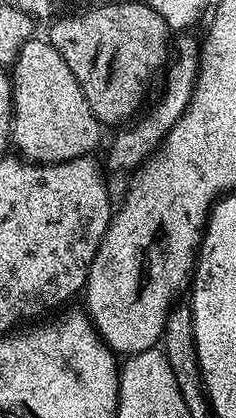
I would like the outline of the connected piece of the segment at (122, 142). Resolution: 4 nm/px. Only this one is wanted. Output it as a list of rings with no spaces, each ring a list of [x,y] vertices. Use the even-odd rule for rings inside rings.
[[[187,33],[180,34],[174,40],[173,54],[165,67],[167,76],[163,79],[163,92],[160,93],[159,100],[147,112],[144,110],[130,124],[132,127],[128,131],[119,131],[112,137],[111,144],[107,147],[108,164],[106,163],[106,166],[108,168],[111,166],[115,171],[128,170],[127,172],[130,172],[132,169],[146,163],[147,158],[159,150],[160,145],[163,144],[163,138],[169,133],[169,129],[173,129],[173,125],[183,116],[185,109],[191,103],[191,98],[195,92],[195,82],[199,76],[200,50],[200,40],[198,38],[190,39]]]

